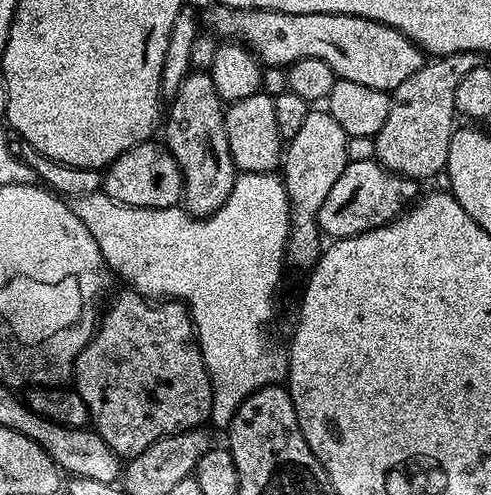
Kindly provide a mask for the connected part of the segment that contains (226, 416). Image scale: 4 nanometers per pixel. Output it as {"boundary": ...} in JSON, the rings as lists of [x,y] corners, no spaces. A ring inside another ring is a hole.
{"boundary":[[[238,172],[235,179],[235,187],[231,187],[231,195],[227,203],[215,211],[209,217],[195,217],[192,213],[185,212],[184,208],[177,205],[167,206],[165,209],[152,209],[151,207],[125,206],[123,203],[116,202],[104,192],[83,195],[82,197],[72,198],[71,204],[75,215],[83,219],[87,229],[95,238],[95,243],[99,243],[99,251],[103,255],[106,266],[113,269],[126,281],[128,288],[134,293],[140,293],[146,299],[168,299],[180,301],[189,311],[189,317],[193,321],[193,327],[197,331],[197,342],[203,355],[205,369],[209,373],[209,382],[213,388],[213,402],[208,420],[214,421],[221,428],[221,431],[228,430],[229,424],[233,422],[233,417],[237,409],[255,391],[259,391],[265,385],[275,385],[286,380],[289,371],[289,359],[284,348],[276,349],[273,341],[269,338],[269,320],[273,317],[273,300],[277,297],[277,288],[281,285],[281,272],[286,272],[287,262],[285,251],[289,240],[289,196],[285,190],[285,182],[276,172],[271,173],[242,173]]]}

